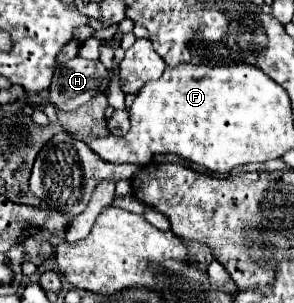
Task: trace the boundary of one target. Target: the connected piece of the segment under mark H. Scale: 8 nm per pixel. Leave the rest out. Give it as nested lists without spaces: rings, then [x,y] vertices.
[[[74,57],[56,67],[48,99],[52,105],[64,111],[78,109],[92,101],[98,93],[104,93],[110,85],[110,73],[104,63]]]

